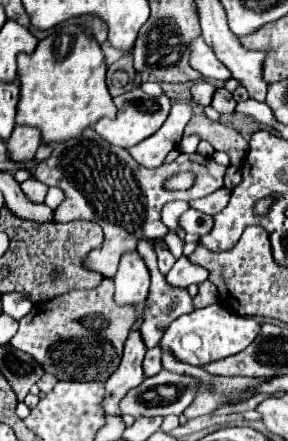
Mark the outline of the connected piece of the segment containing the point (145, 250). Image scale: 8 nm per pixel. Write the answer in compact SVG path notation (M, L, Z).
M142 240L138 244L138 254L146 262L146 266L152 274L150 294L146 298L146 306L144 306L144 314L142 314L144 322L140 326L144 344L148 348L152 348L152 346L158 346L158 342L162 340L170 322L174 322L178 316L194 310L194 304L186 290L176 288L176 286L166 286L166 278L160 274L158 266L156 266L154 246L148 240Z

